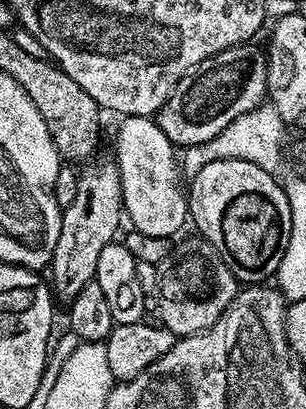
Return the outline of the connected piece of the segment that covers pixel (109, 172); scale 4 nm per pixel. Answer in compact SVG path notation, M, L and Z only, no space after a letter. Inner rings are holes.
M116 160L97 161L86 164L79 173L79 191L75 191L75 200L61 214L59 243L51 262L53 277L51 288L62 302L68 303L87 287L97 276L99 251L114 244L117 228L123 223L120 171ZM94 164L94 165L93 165Z

